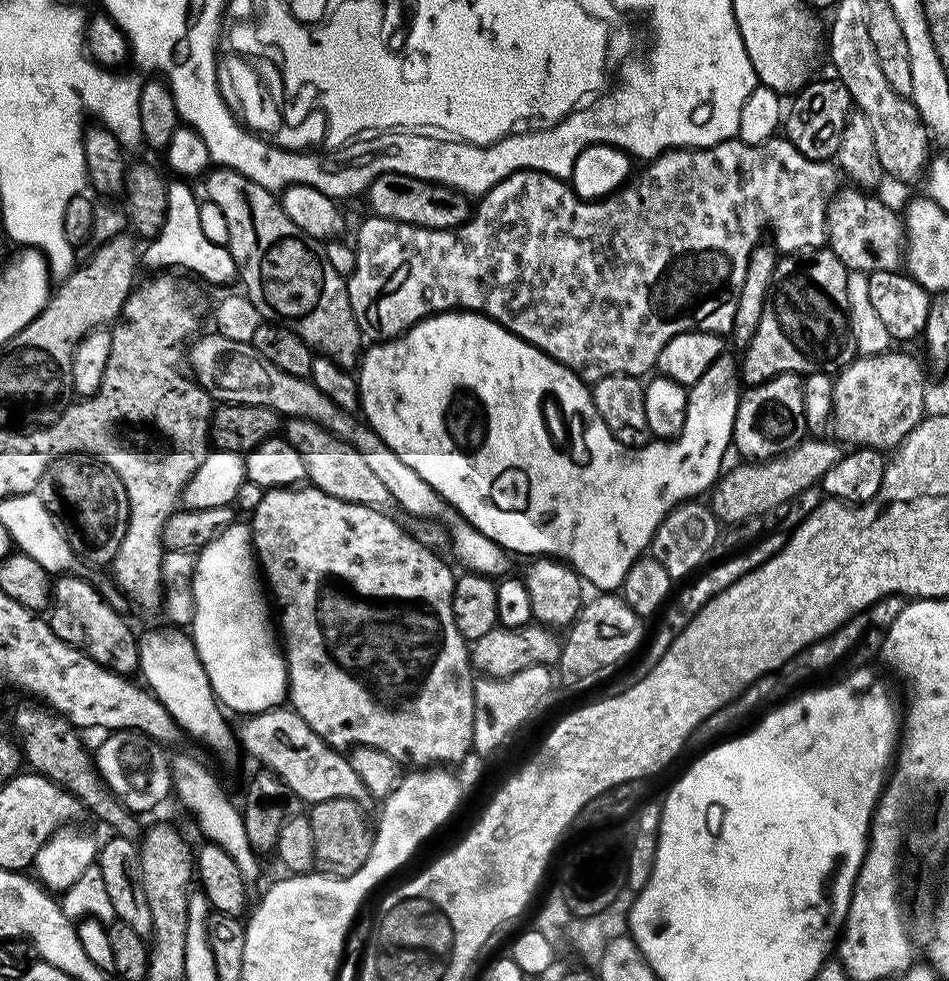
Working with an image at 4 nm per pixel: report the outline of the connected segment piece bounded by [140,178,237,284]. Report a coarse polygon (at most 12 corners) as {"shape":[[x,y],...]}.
{"shape":[[187,181],[167,185],[167,216],[140,262],[210,284],[237,279],[226,246],[204,236]]}

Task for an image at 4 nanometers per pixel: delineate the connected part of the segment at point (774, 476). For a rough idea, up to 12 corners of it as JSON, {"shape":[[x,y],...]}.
{"shape":[[805,438],[774,460],[744,462],[711,489],[725,525],[764,514],[823,481],[842,455]]}

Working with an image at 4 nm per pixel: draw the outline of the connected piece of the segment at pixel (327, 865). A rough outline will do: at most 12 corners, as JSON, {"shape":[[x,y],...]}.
{"shape":[[334,796],[307,813],[315,867],[348,878],[367,860],[373,829],[361,805]]}

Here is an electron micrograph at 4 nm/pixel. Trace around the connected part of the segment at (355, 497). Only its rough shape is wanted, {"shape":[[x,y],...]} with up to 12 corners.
{"shape":[[291,417],[284,436],[313,487],[383,509],[390,497],[352,444]]}

